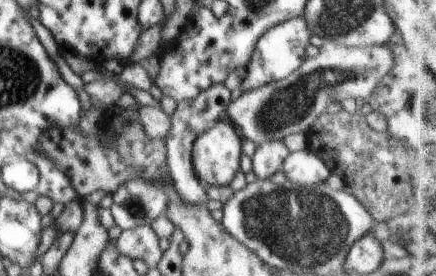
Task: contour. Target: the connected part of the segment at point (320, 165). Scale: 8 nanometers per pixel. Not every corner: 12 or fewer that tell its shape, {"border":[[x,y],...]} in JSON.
{"border":[[311,150],[289,152],[281,170],[293,185],[321,185],[329,168]]}

